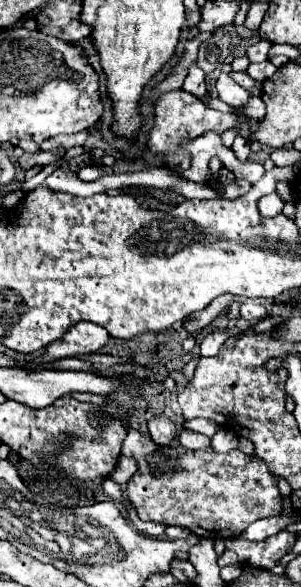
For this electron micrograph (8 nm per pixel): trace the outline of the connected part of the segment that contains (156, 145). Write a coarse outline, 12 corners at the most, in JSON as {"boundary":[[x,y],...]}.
{"boundary":[[169,91],[155,103],[155,125],[147,135],[167,167],[183,171],[189,153],[181,139],[237,125],[217,111],[217,125],[195,95]]}

